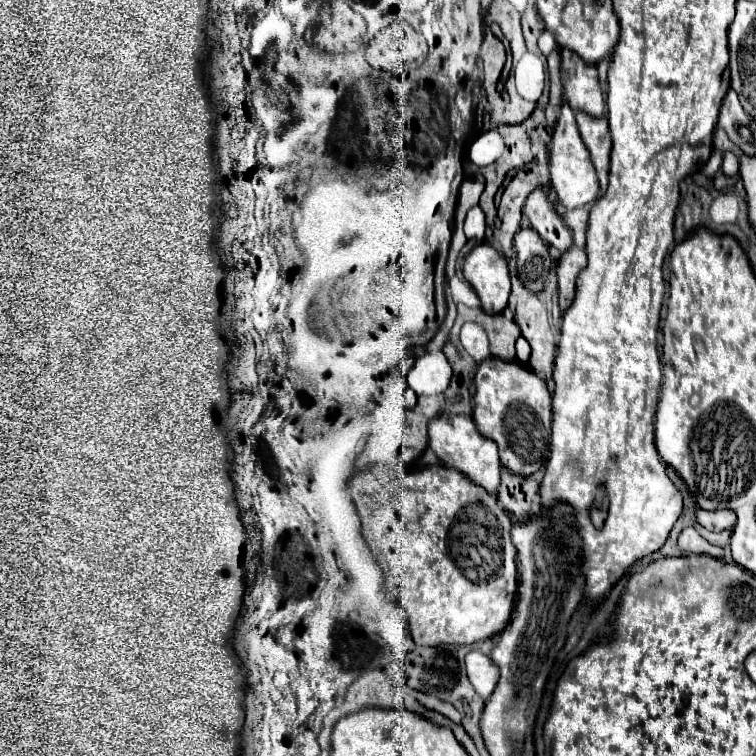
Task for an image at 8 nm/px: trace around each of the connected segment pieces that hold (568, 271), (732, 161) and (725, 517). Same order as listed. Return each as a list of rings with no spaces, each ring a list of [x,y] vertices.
[[[575,247],[569,249],[557,263],[557,277],[559,277],[559,305],[561,311],[567,311],[575,297],[575,285],[579,273],[587,267],[587,255],[583,249]]]
[[[727,153],[727,155],[723,157],[723,165],[721,165],[721,171],[723,171],[725,175],[729,175],[729,177],[739,173],[739,161],[735,159],[735,155]]]
[[[697,507],[695,517],[697,517],[697,523],[701,523],[705,529],[715,533],[721,533],[735,525],[735,513],[729,513],[729,511],[705,511]]]

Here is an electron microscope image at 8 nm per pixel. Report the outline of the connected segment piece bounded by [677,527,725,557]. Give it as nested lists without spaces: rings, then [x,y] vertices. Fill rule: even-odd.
[[[687,527],[679,533],[677,547],[679,547],[681,553],[709,553],[709,555],[715,555],[715,557],[725,557],[723,549],[705,541],[695,527]]]

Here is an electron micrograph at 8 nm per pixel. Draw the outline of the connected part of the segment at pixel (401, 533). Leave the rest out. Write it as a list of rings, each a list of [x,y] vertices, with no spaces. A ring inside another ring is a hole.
[[[373,465],[355,471],[347,481],[347,491],[361,517],[363,539],[375,563],[385,573],[387,595],[391,595],[391,601],[397,597],[397,605],[403,609],[417,645],[473,645],[499,635],[507,627],[517,595],[517,567],[503,563],[503,567],[497,569],[503,573],[487,575],[483,581],[473,583],[459,567],[471,569],[471,565],[463,563],[463,553],[451,553],[453,529],[453,537],[457,537],[461,547],[471,547],[471,553],[475,545],[483,549],[481,553],[469,553],[473,571],[485,565],[501,565],[501,561],[497,561],[501,555],[497,519],[487,509],[481,509],[481,505],[473,505],[491,501],[491,495],[487,495],[483,487],[473,485],[461,471],[445,465],[431,465],[417,473]],[[489,557],[495,557],[495,561],[489,563]]]

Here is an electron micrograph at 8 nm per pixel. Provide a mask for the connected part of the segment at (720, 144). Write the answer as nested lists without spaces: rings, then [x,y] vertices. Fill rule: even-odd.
[[[723,133],[715,137],[715,143],[713,143],[713,147],[715,147],[717,151],[725,151],[725,149],[729,149],[729,151],[733,151],[733,153],[735,153],[739,159],[745,155],[745,153],[741,153],[741,151],[739,151],[739,149],[737,149],[737,147],[735,147],[731,141],[729,141],[729,137],[727,137],[727,135],[723,135]]]

